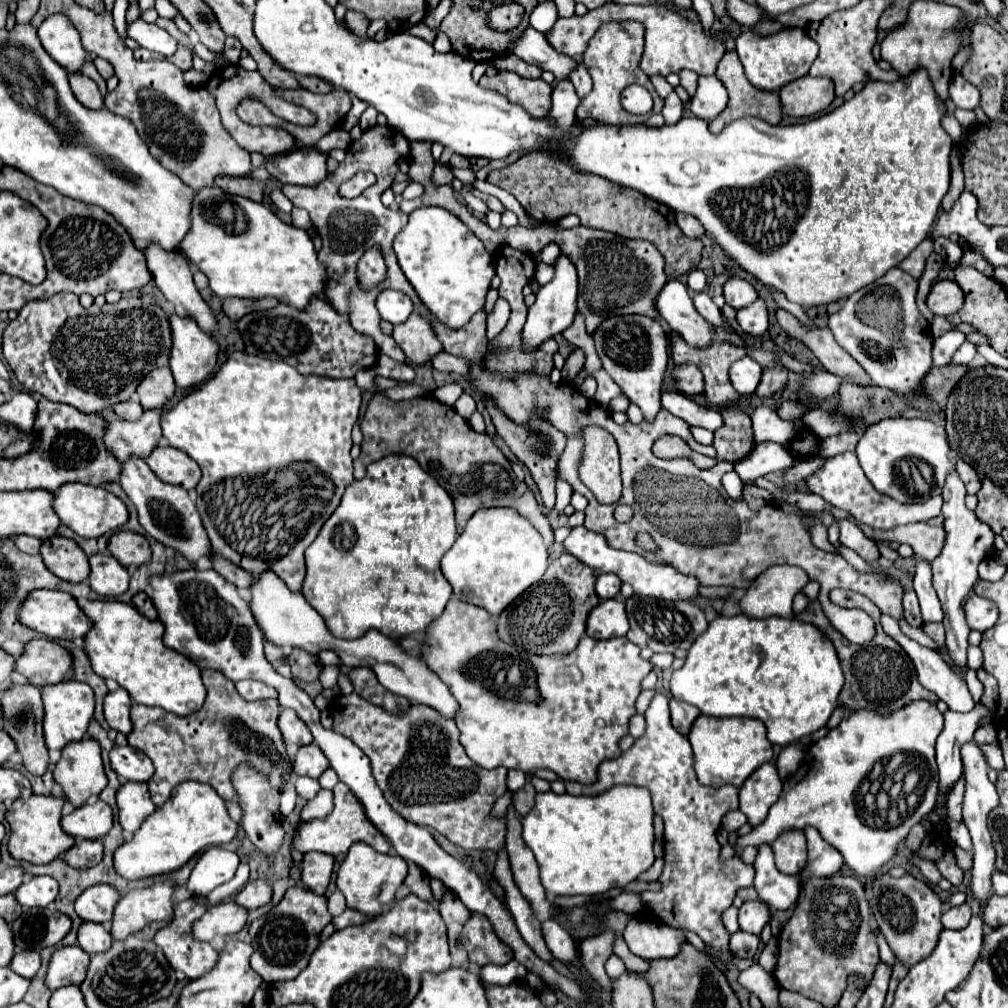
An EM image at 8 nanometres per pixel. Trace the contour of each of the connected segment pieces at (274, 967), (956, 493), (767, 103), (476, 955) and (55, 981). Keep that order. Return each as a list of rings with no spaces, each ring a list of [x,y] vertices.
[[[290,887],[284,899],[268,915],[250,923],[250,937],[254,947],[254,955],[250,959],[252,969],[266,983],[294,979],[302,969],[306,969],[310,955],[320,945],[318,935],[330,921],[332,915],[328,911],[328,899],[324,895],[316,895],[314,891],[302,887]]]
[[[950,473],[942,491],[944,505],[942,505],[942,515],[944,515],[944,531],[946,531],[946,541],[942,553],[932,561],[932,583],[934,589],[940,597],[942,609],[944,609],[944,627],[946,627],[946,647],[950,659],[964,667],[966,665],[966,649],[968,649],[968,633],[970,627],[964,617],[962,603],[972,591],[974,583],[978,581],[978,565],[986,557],[986,551],[994,545],[994,531],[990,525],[980,521],[974,511],[970,511],[964,505],[966,497],[966,487],[960,481],[958,473]]]
[[[730,51],[730,53],[724,53],[724,57],[720,59],[718,63],[718,69],[716,69],[716,77],[724,83],[726,91],[728,91],[728,107],[722,111],[722,115],[718,115],[714,121],[708,123],[710,131],[712,133],[720,133],[726,125],[730,125],[732,121],[736,119],[742,119],[742,117],[762,117],[766,123],[772,123],[772,125],[780,125],[780,119],[782,119],[782,113],[780,113],[780,99],[776,93],[768,93],[768,91],[758,91],[744,75],[744,67],[736,55],[736,51]]]
[[[472,913],[470,919],[464,923],[456,943],[468,951],[470,963],[478,967],[484,967],[488,963],[502,965],[512,961],[514,957],[510,947],[506,947],[506,943],[502,943],[498,935],[494,935],[490,921],[484,915],[476,913]]]
[[[78,945],[56,949],[46,973],[46,985],[52,991],[70,983],[80,985],[86,977],[88,963],[90,963],[90,955],[82,951]]]

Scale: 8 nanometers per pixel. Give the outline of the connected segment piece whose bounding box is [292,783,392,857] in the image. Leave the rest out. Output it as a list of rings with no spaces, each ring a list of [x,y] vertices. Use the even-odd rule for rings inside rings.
[[[338,783],[334,787],[334,811],[324,819],[312,819],[308,823],[302,823],[302,827],[298,829],[298,837],[294,839],[292,845],[302,853],[320,851],[320,853],[330,853],[336,857],[340,853],[346,853],[350,849],[350,845],[356,841],[366,841],[380,853],[388,853],[392,849],[390,841],[364,815],[364,807],[358,801],[358,797],[344,783]]]

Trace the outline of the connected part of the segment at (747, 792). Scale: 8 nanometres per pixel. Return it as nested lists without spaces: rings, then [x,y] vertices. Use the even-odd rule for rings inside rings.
[[[772,763],[758,767],[758,771],[746,779],[746,783],[740,787],[740,811],[748,817],[752,827],[758,827],[758,823],[766,819],[768,809],[778,799],[780,791],[782,781]]]

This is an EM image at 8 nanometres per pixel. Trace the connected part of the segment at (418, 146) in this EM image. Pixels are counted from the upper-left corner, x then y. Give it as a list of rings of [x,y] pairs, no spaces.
[[[410,143],[408,175],[412,181],[420,181],[426,187],[426,191],[418,199],[400,201],[400,209],[404,213],[412,213],[418,207],[430,207],[430,205],[442,207],[442,209],[458,215],[458,219],[462,219],[462,223],[466,223],[466,227],[470,227],[474,231],[474,235],[484,241],[484,245],[490,253],[496,251],[500,247],[500,243],[508,243],[514,249],[538,255],[550,241],[556,241],[560,245],[562,253],[568,255],[578,269],[578,281],[580,281],[578,311],[586,317],[588,333],[594,333],[594,329],[604,321],[604,311],[622,313],[622,315],[638,313],[638,315],[654,317],[654,319],[662,319],[658,315],[658,309],[654,307],[654,299],[658,297],[658,291],[662,291],[662,287],[666,285],[668,277],[664,273],[664,259],[652,243],[640,241],[640,239],[626,239],[626,237],[620,237],[620,235],[614,235],[608,231],[588,229],[582,225],[574,227],[574,229],[552,229],[550,225],[542,225],[540,229],[530,229],[530,227],[490,229],[486,223],[482,223],[480,219],[472,217],[466,211],[466,207],[456,197],[456,193],[452,191],[450,185],[438,187],[430,181],[430,173],[434,169],[434,159],[432,159],[430,147],[432,147],[432,143]]]

